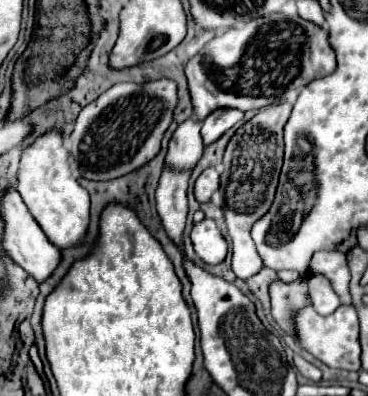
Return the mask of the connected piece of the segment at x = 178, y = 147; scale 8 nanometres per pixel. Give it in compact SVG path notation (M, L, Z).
M187 118L177 126L169 140L169 152L167 152L167 164L175 170L195 168L203 154L203 140L201 140L201 122L197 118Z

